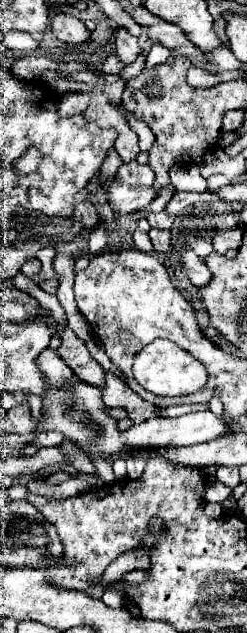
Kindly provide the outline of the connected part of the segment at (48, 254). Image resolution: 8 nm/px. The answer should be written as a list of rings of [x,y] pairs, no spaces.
[[[43,248],[37,252],[36,257],[42,261],[41,273],[33,277],[33,281],[39,284],[41,281],[49,279],[57,279],[58,276],[53,269],[53,258],[55,258],[56,250],[52,248]]]

